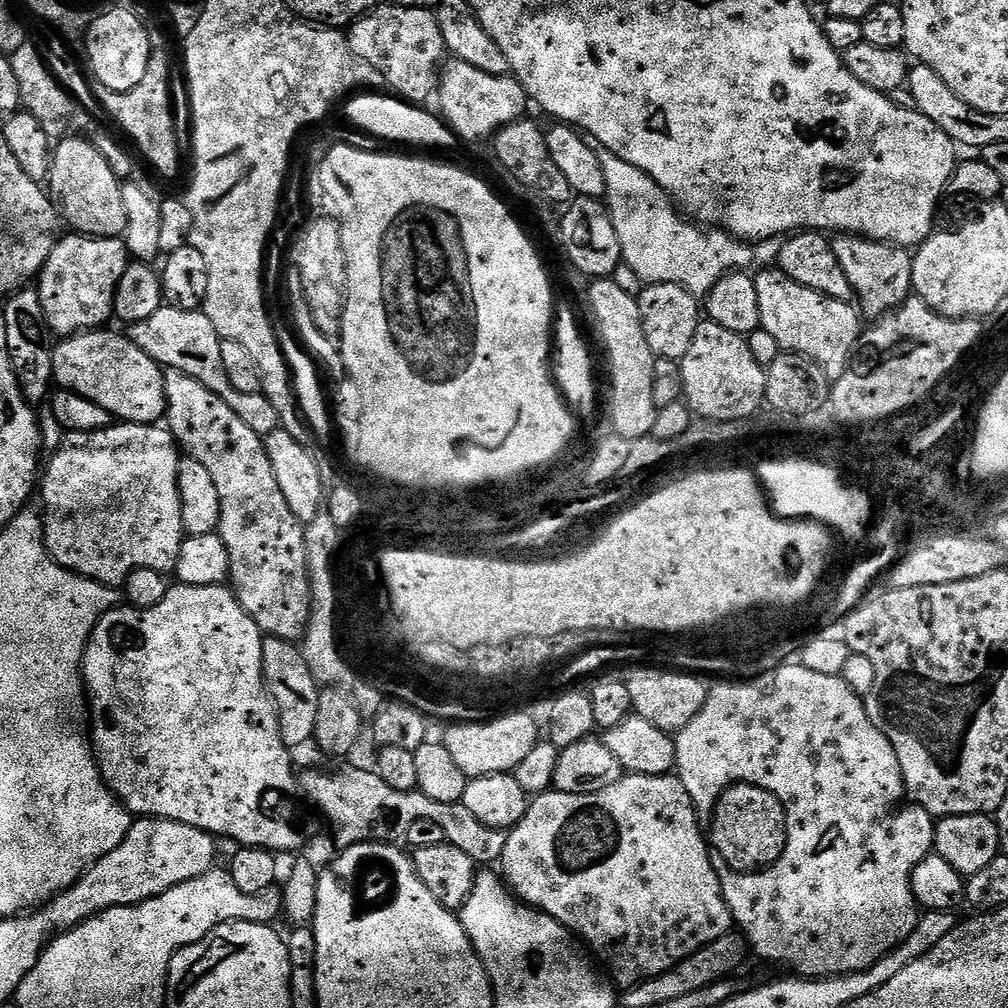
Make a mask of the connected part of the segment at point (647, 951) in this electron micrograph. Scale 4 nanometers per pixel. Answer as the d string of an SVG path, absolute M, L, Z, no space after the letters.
M625 774L618 782L614 782L614 786L606 786L606 790L594 790L586 794L566 794L549 790L541 792L529 803L526 814L517 822L515 828L508 832L506 850L502 850L502 858L498 864L499 867L504 867L502 876L509 889L523 903L544 912L547 916L552 916L577 937L584 936L585 942L590 947L597 948L601 958L612 967L617 985L635 986L643 980L649 980L670 970L699 948L704 948L710 942L727 936L733 931L734 921L732 912L724 901L722 876L716 873L716 868L712 865L713 853L710 851L705 829L704 832L700 829L700 820L702 816L696 810L696 803L690 798L686 786L682 786L680 777L676 774L663 776Z

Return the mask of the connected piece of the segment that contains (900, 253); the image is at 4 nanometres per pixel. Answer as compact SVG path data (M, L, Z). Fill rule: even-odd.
M840 234L835 239L831 241L834 254L842 270L850 278L855 299L860 299L859 307L865 313L868 311L872 318L879 318L899 308L913 295L913 253L907 247L887 240L870 240L867 236L855 234Z

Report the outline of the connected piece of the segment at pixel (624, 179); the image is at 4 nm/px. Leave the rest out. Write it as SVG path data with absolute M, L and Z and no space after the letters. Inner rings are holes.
M600 148L598 155L602 170L606 174L606 190L603 199L606 201L608 213L612 215L614 230L618 230L618 242L623 263L632 268L645 285L677 284L685 288L687 292L691 292L693 296L704 298L729 272L749 267L747 264L752 252L748 249L751 247L747 243L737 240L735 236L730 236L723 230L705 230L693 223L691 219L683 220L680 217L681 209L664 191L664 187L647 176L641 168L630 166L630 162L618 158L609 148Z

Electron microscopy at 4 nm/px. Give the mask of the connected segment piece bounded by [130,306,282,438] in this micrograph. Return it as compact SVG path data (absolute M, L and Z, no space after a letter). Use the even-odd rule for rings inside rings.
M162 306L150 314L146 322L131 325L130 339L165 369L186 374L202 382L206 390L218 394L218 398L222 398L222 402L226 402L226 406L230 406L230 410L234 410L234 414L238 414L238 418L242 418L242 422L246 422L254 434L263 438L281 427L282 417L263 394L242 394L242 390L234 390L234 386L230 386L230 378L226 378L226 370L222 370L221 338L214 330L214 322L210 322L202 310L187 312L181 308Z

